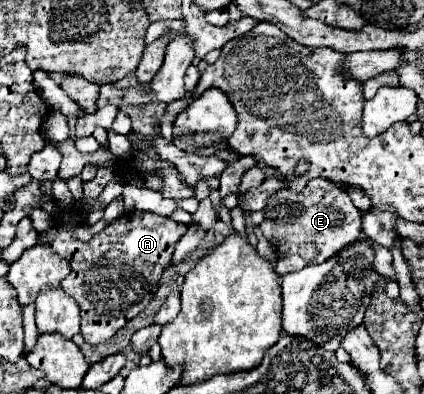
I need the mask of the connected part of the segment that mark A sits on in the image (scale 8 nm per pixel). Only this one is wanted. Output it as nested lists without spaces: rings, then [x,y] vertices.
[[[136,210],[122,214],[108,228],[94,234],[92,240],[80,242],[72,238],[68,230],[62,230],[62,222],[76,222],[76,216],[54,218],[58,236],[52,242],[52,248],[72,266],[72,272],[60,286],[78,302],[82,316],[80,332],[88,344],[96,346],[112,338],[128,320],[138,316],[150,304],[156,284],[172,262],[174,248],[184,236],[186,226],[172,222],[166,216]]]

